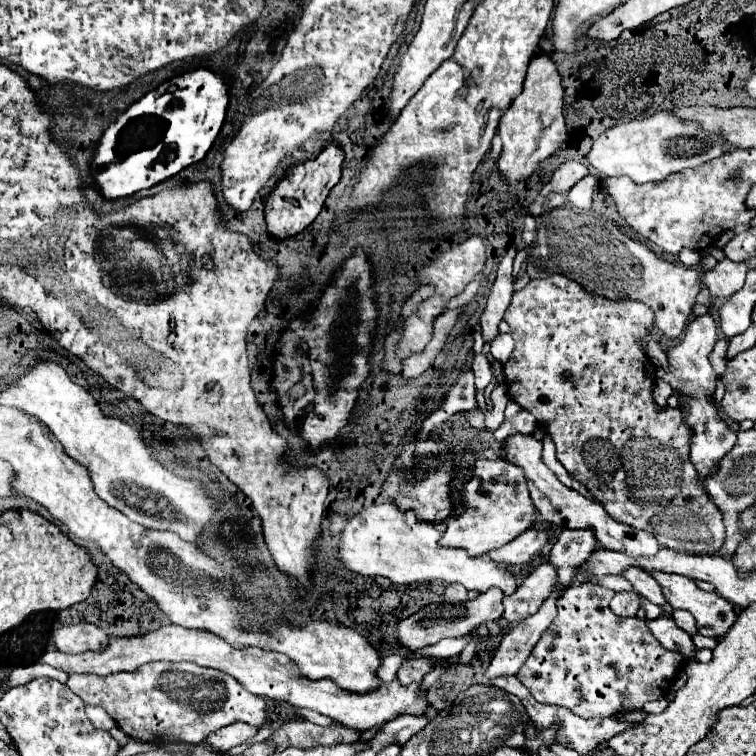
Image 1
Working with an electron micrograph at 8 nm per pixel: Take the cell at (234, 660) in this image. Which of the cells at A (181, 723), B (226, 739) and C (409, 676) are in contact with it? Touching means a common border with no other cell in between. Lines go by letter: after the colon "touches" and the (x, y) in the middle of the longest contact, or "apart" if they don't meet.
A: touches (177, 661)
B: apart
C: touches (406, 684)

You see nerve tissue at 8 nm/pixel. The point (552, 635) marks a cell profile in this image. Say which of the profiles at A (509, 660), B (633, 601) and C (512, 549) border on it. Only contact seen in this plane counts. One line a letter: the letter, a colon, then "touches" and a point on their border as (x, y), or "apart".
A: touches (541, 634)
B: touches (614, 613)
C: apart

